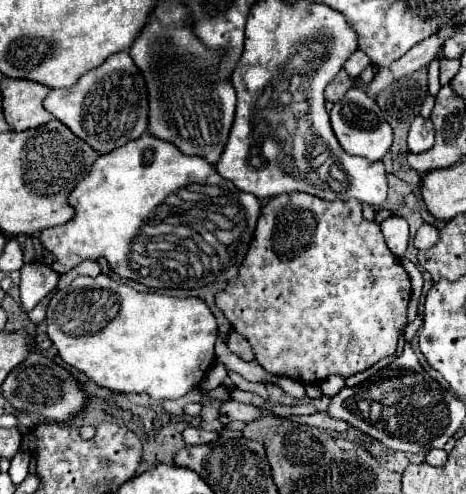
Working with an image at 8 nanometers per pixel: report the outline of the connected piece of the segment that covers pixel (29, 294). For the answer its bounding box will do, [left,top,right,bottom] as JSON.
[20,260,60,312]

